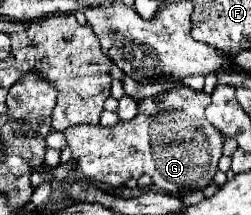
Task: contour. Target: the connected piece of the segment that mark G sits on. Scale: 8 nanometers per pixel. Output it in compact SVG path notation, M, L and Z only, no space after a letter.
M179 85L167 93L161 93L157 99L147 97L139 101L139 113L131 121L119 121L113 127L103 127L103 125L67 127L63 135L75 159L69 175L79 175L87 181L99 181L113 187L125 185L127 179L139 179L141 175L149 175L157 187L177 195L181 191L205 189L209 183L213 183L213 175L217 171L217 161L221 157L221 147L223 147L221 131L213 129L213 125L205 119L205 109L209 103L211 97L207 93Z

